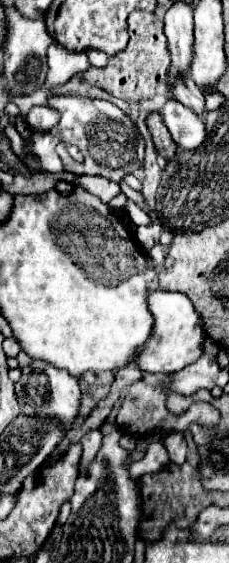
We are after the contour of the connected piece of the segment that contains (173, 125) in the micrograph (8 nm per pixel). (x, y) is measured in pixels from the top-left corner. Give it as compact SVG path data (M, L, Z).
M169 100L161 112L165 126L169 128L175 144L183 150L199 148L207 138L207 128L203 118L193 110L187 110L183 104Z

